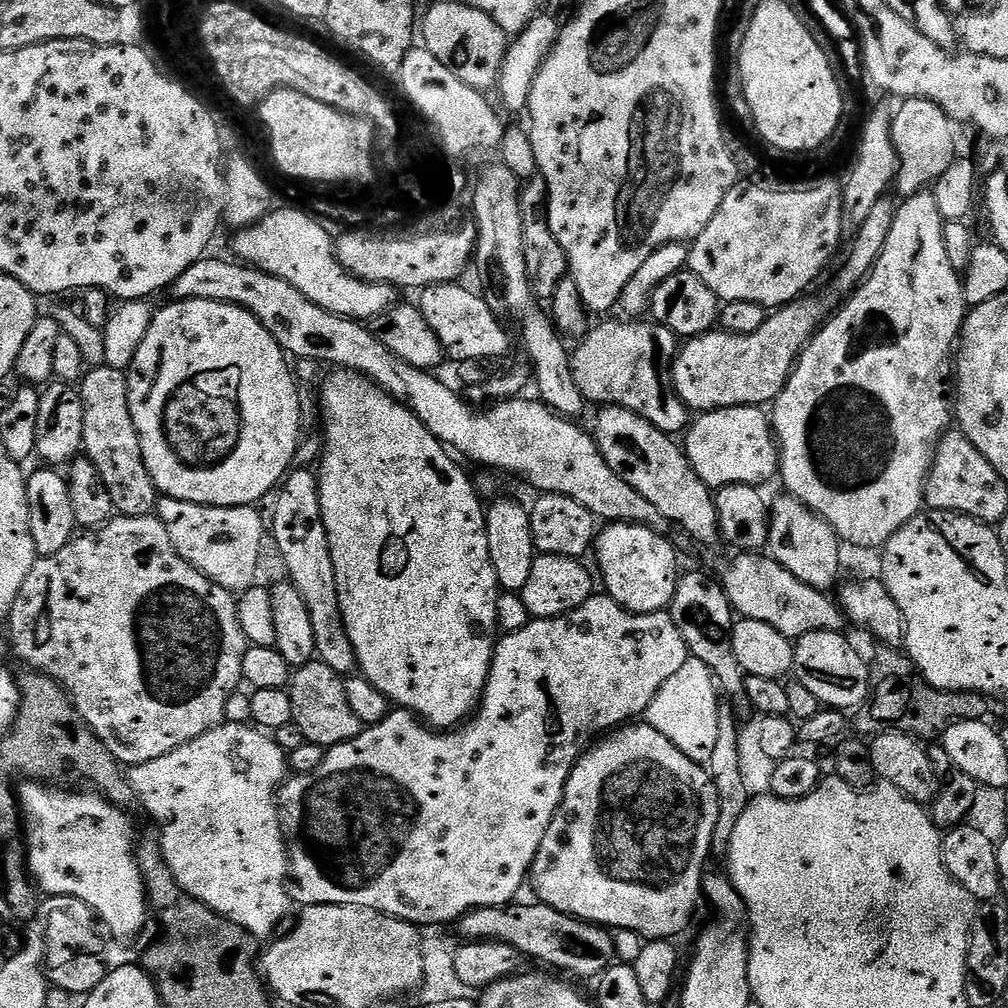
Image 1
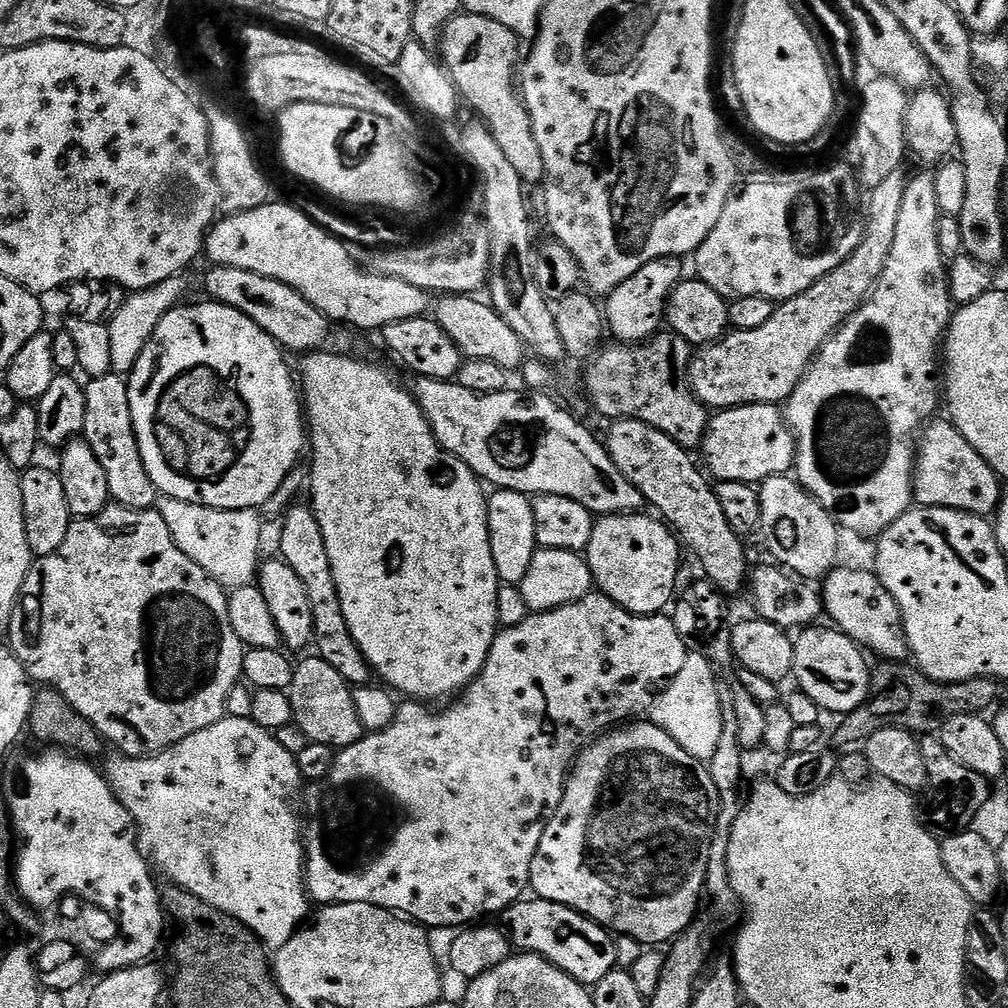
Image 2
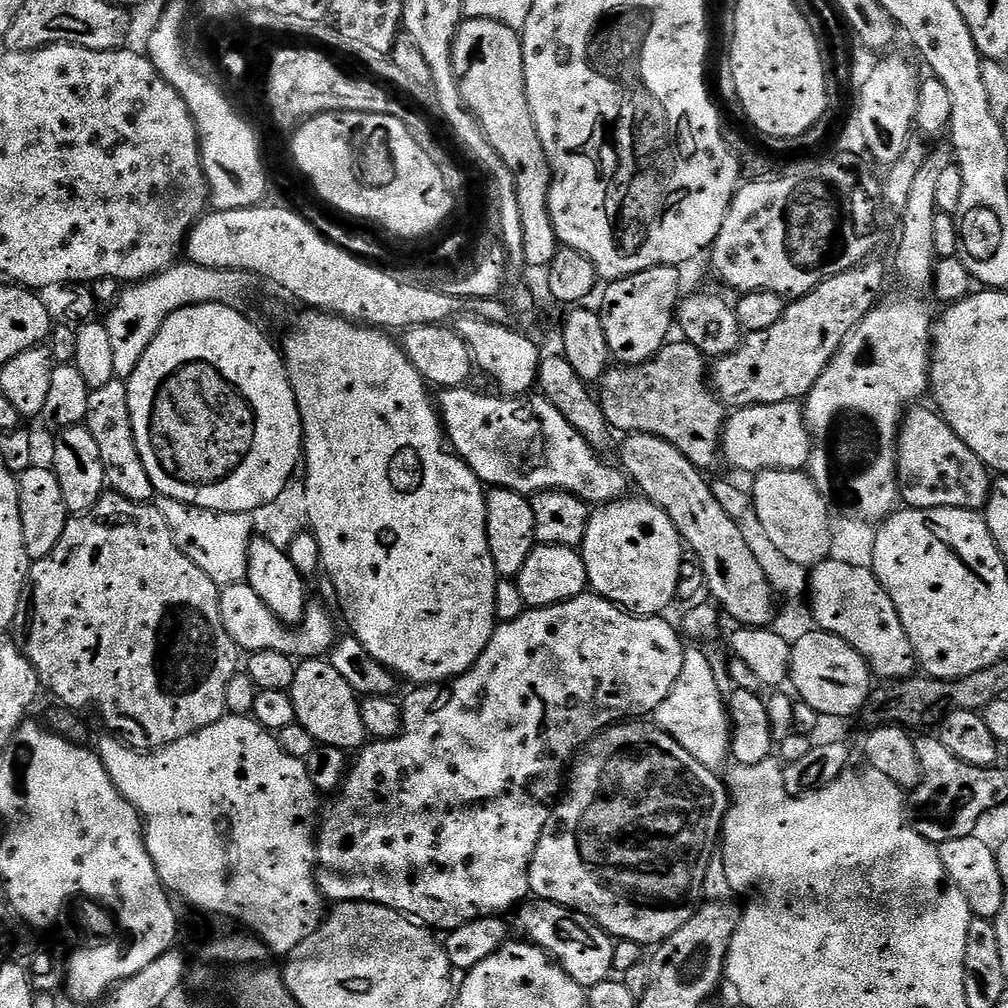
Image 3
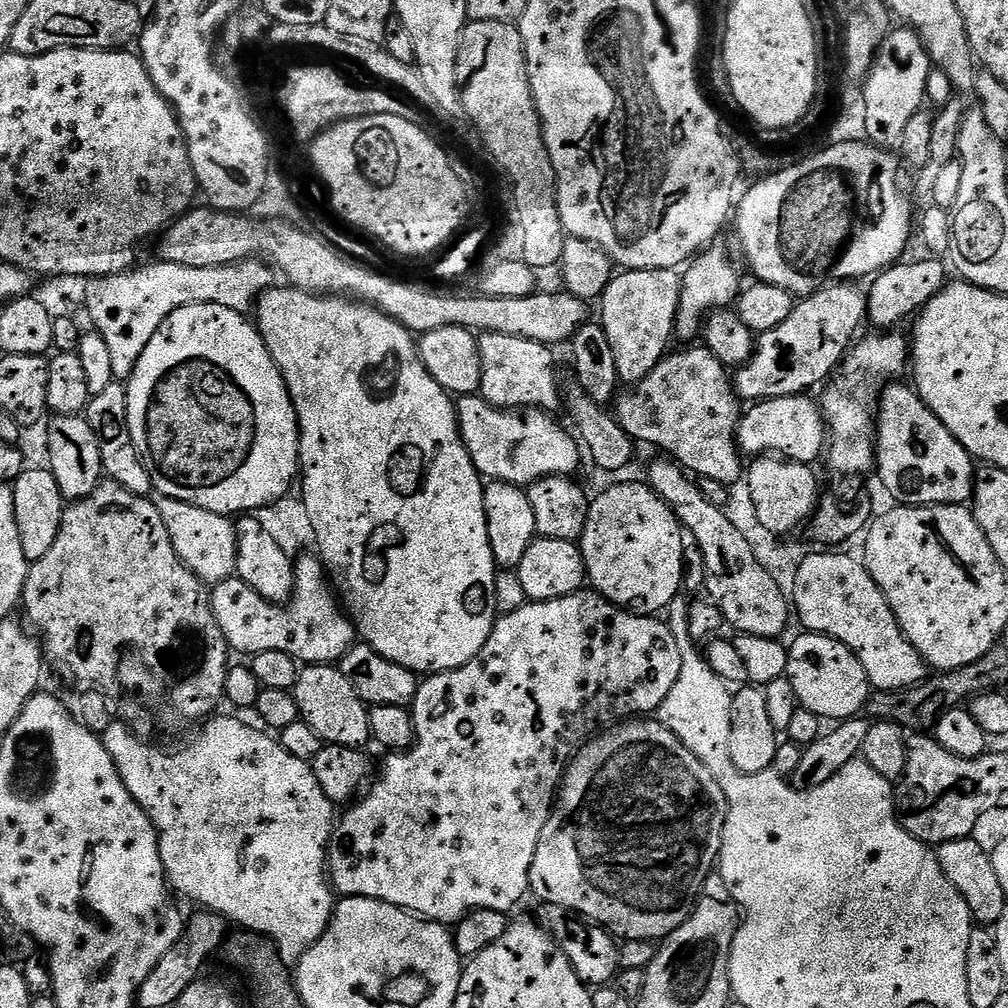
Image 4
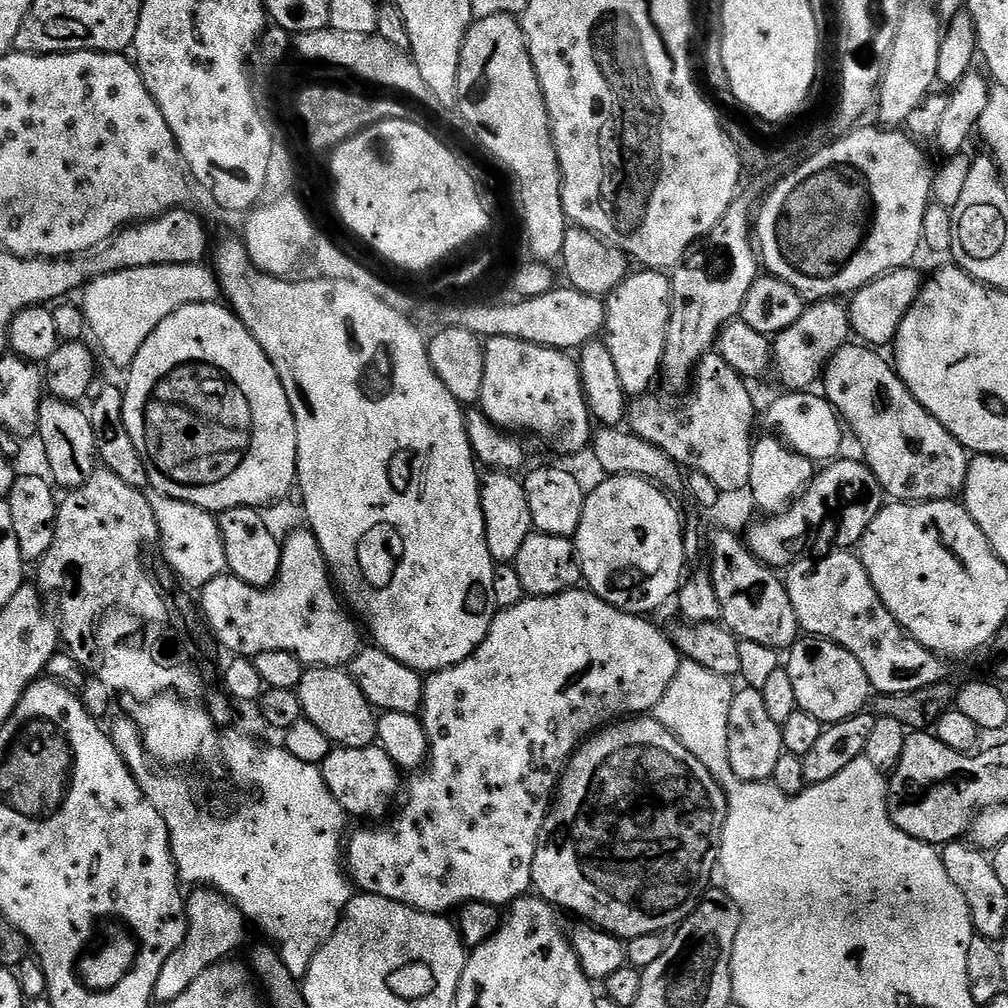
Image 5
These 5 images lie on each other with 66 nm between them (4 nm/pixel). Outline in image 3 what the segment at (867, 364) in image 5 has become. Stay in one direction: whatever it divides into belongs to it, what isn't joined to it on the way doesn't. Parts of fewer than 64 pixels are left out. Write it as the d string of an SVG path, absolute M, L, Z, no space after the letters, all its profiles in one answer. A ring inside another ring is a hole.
M912 406L905 411L904 419L900 422L900 436L896 439L896 486L898 496L909 508L971 508L983 509L988 502L990 491L989 469L983 462L950 430L939 411Z

